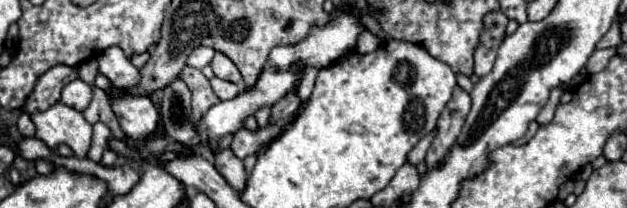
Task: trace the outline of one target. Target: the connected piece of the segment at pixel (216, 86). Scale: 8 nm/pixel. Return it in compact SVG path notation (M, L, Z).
M213 77L211 79L211 87L215 91L215 95L221 99L221 101L227 101L227 99L235 99L239 93L241 93L241 87L231 83L231 81L223 81L219 77Z

